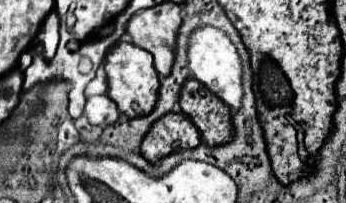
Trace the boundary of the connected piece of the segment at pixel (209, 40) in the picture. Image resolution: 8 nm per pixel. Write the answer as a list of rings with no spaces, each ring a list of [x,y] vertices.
[[[201,27],[193,31],[189,39],[189,69],[193,77],[203,83],[213,95],[217,95],[231,109],[241,109],[243,99],[243,69],[241,57],[229,37],[215,27]]]

